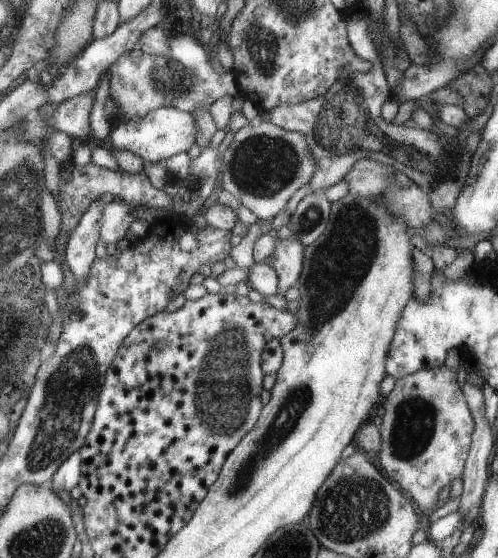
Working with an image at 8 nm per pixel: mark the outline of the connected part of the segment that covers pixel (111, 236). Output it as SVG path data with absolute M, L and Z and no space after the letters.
M113 199L112 202L104 204L100 214L100 228L98 228L98 239L104 246L116 243L127 235L130 223L135 220L136 214L132 207L122 199Z

